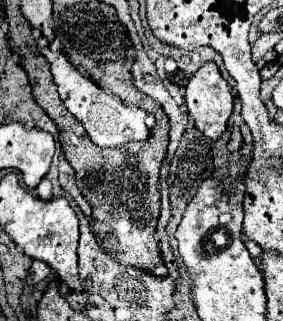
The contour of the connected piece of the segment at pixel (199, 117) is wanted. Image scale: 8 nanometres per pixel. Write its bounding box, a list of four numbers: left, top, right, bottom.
[186,61,234,139]

